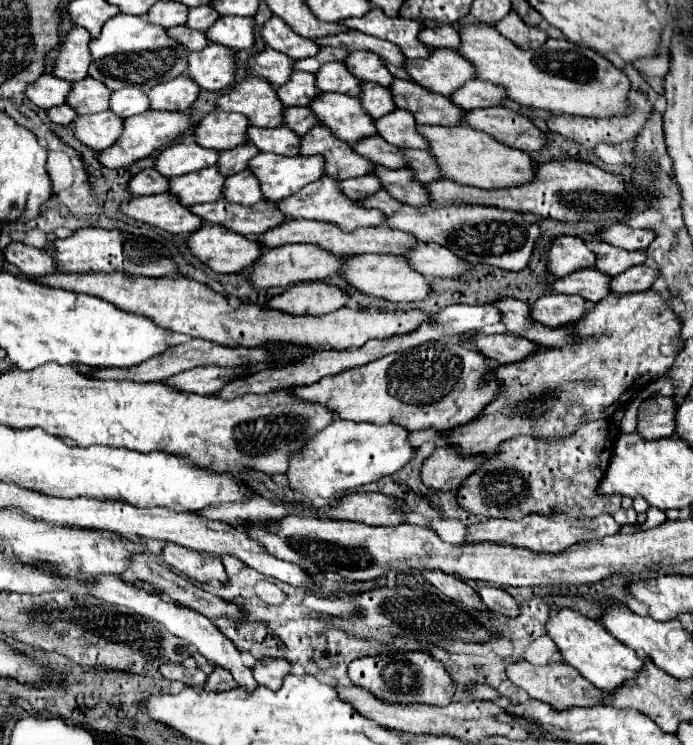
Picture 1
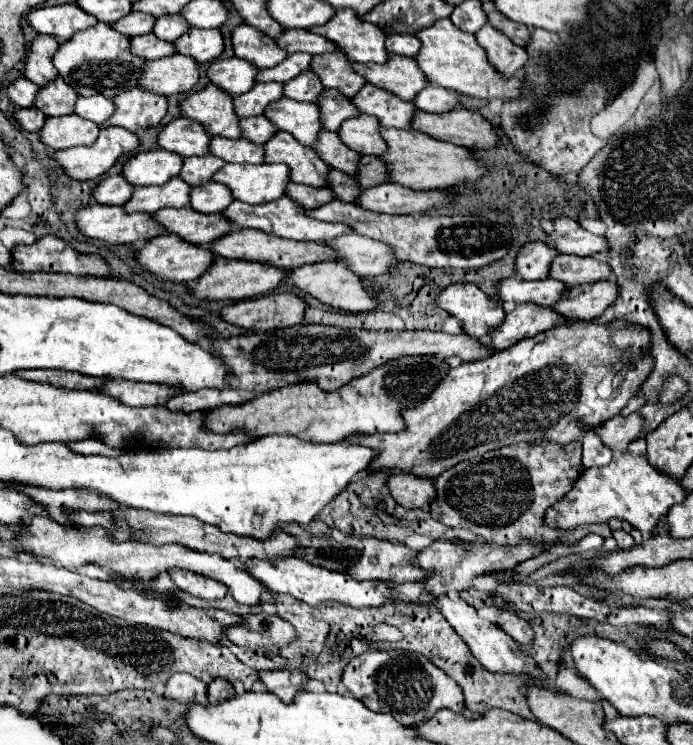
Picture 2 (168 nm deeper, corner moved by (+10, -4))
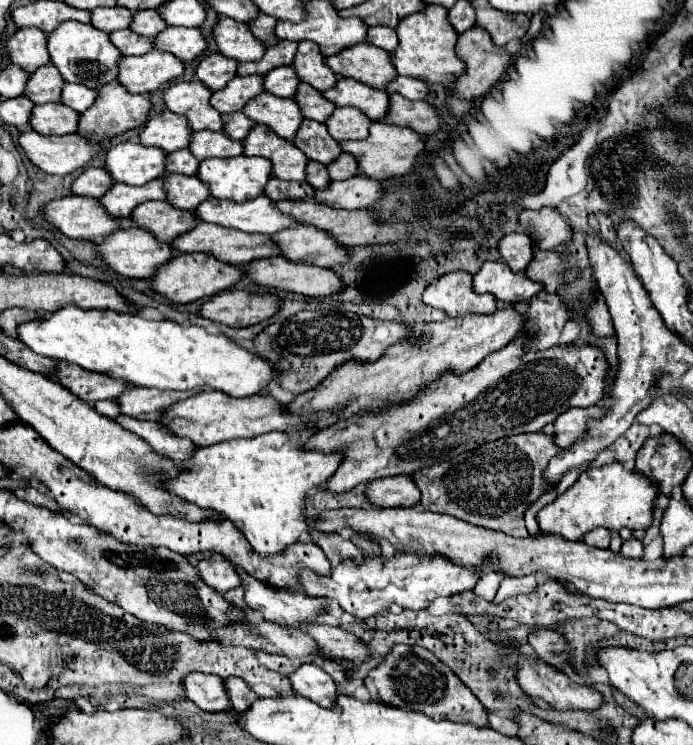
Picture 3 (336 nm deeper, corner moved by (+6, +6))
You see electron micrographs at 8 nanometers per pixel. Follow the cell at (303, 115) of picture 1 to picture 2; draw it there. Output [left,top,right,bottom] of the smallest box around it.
[241,116,277,144]

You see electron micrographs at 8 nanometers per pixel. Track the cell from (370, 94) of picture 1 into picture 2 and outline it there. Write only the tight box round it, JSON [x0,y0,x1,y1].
[317,88,359,130]

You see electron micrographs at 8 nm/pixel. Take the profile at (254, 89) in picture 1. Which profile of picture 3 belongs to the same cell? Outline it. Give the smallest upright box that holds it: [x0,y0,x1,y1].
[163,82,223,130]

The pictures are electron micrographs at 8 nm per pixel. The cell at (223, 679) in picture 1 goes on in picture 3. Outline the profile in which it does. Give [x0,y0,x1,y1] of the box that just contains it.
[225,678,257,712]

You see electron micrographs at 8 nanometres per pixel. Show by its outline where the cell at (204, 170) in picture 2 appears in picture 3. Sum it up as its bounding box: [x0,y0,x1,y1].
[165,148,199,176]

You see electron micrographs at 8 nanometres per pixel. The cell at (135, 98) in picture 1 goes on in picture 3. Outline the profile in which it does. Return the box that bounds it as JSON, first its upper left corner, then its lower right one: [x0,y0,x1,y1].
[61,84,97,114]

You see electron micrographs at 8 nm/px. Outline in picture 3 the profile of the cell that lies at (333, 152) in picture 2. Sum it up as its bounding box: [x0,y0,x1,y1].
[293,120,341,164]

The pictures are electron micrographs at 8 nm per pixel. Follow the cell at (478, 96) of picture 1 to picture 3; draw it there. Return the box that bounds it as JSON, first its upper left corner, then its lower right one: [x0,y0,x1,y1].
[385,76,427,100]

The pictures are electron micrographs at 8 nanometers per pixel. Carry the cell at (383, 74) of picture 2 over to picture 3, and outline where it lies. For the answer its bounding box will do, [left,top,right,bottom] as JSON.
[325,42,397,88]

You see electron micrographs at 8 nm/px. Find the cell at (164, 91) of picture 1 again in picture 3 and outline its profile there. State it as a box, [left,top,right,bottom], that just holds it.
[77,82,151,142]

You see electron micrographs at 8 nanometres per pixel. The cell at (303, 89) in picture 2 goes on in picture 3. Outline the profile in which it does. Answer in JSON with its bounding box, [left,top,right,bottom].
[263,66,299,96]

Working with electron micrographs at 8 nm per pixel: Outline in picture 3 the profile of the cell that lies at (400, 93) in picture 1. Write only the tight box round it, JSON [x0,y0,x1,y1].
[321,78,389,120]

